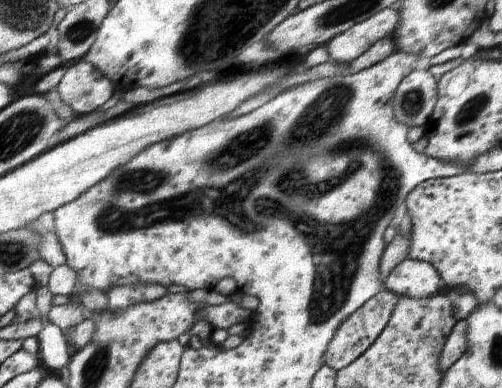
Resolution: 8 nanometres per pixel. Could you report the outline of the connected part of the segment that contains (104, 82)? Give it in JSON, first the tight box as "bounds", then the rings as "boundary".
{"bounds":[57,59,116,115],"boundary":[[[83,59],[70,64],[57,90],[75,115],[94,112],[116,92],[110,79]]]}

